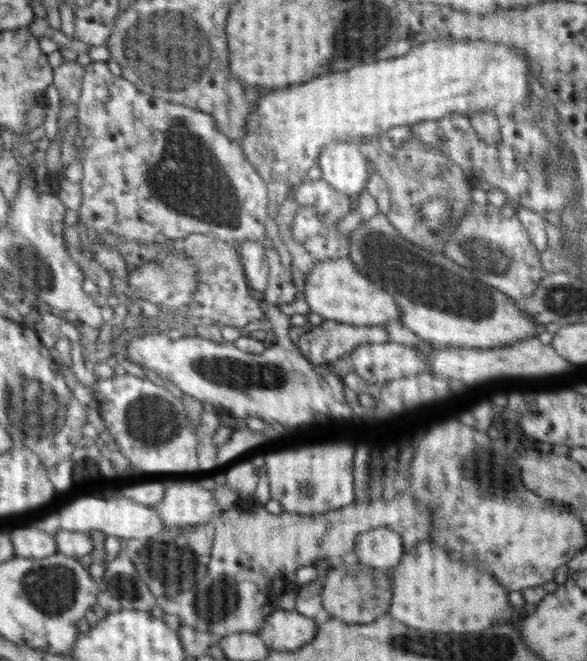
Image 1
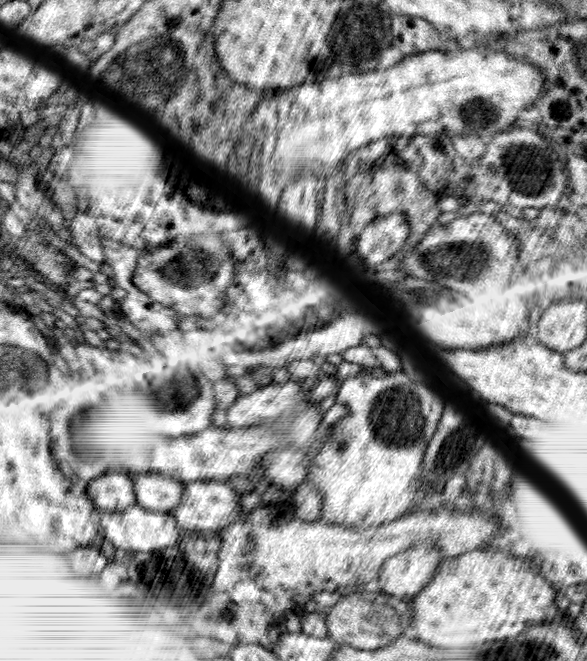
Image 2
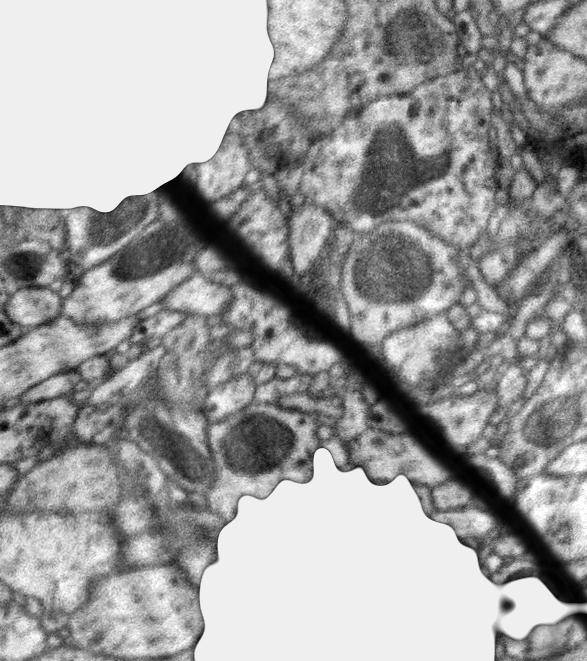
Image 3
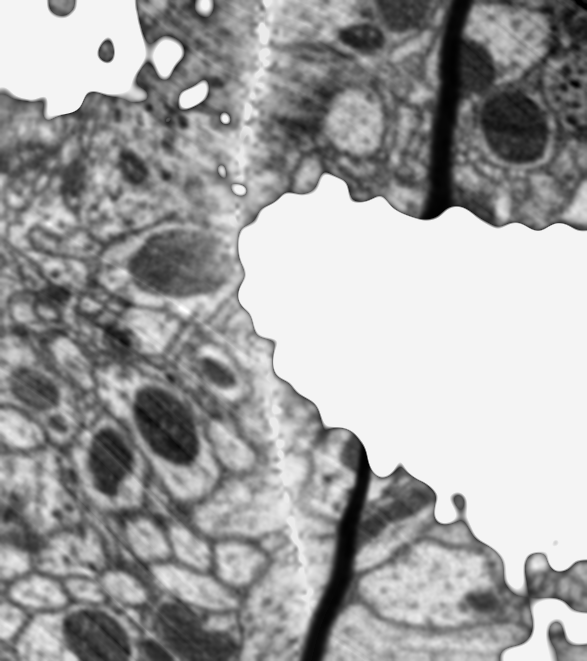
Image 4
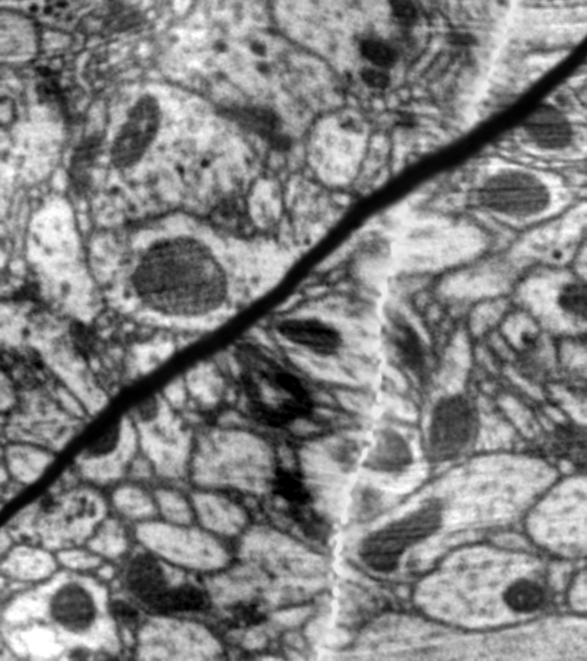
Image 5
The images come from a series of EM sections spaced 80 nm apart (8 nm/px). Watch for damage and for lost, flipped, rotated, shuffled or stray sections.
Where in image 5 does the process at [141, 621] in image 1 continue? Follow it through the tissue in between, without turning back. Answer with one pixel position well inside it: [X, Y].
[165, 646]

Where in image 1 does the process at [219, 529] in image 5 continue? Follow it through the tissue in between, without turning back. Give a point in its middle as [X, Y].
[190, 504]

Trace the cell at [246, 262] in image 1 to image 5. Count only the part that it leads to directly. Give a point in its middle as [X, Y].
[264, 203]

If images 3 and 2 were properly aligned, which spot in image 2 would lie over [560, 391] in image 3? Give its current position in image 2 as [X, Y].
[19, 344]

